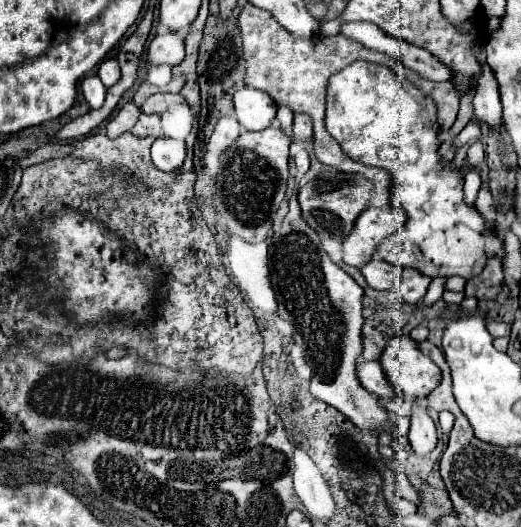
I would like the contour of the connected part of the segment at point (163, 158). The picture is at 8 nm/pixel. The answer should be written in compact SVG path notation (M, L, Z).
M159 138L151 146L153 164L163 172L177 172L185 160L185 142L173 138Z

